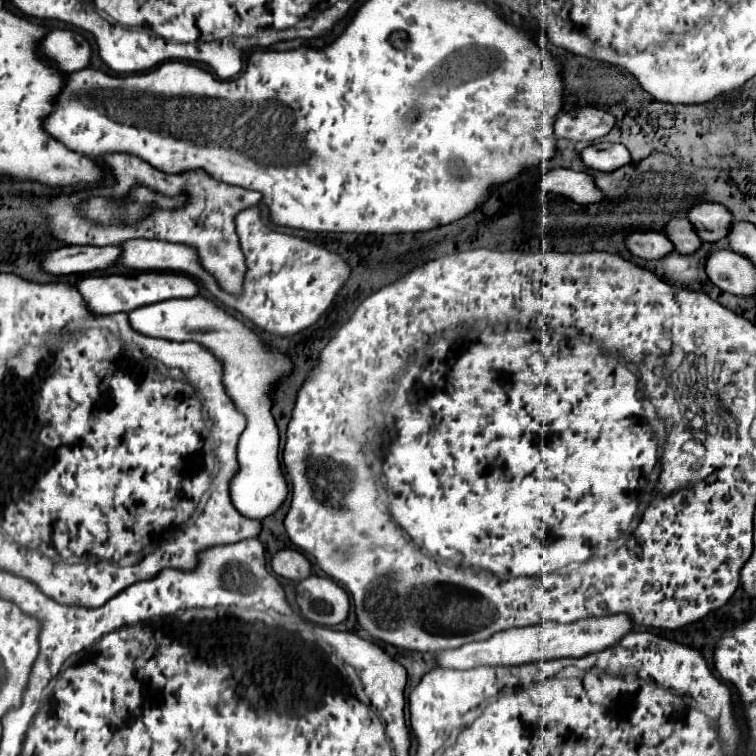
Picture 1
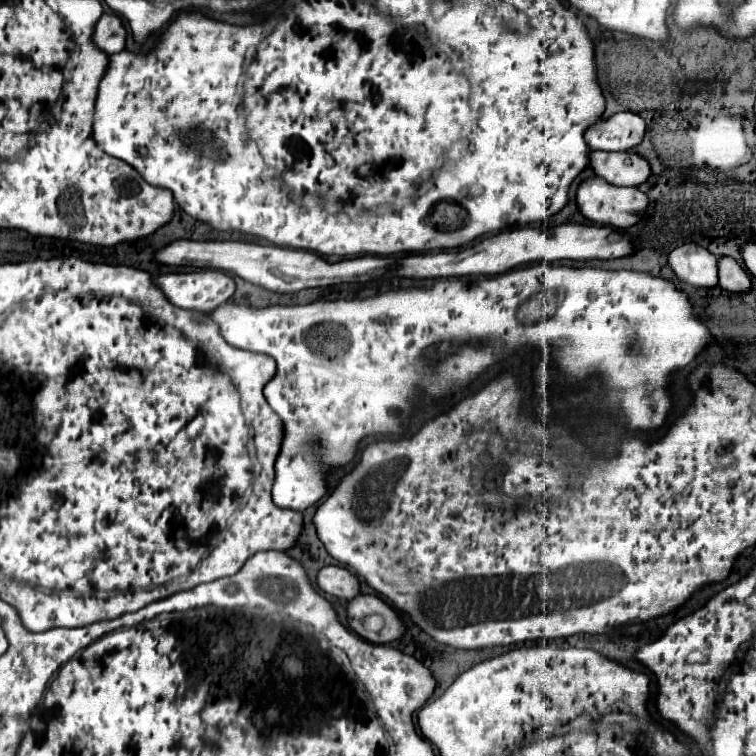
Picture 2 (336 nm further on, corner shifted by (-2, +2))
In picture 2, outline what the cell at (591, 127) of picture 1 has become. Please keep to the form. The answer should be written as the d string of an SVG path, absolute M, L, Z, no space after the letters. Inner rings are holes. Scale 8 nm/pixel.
M631 111L615 113L609 119L599 119L585 131L585 141L599 151L629 151L641 143L645 121Z

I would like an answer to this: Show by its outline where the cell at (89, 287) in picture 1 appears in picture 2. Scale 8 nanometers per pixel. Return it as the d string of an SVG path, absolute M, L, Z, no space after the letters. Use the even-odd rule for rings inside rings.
M221 271L167 273L155 277L153 283L175 307L201 313L211 313L235 291L233 279Z

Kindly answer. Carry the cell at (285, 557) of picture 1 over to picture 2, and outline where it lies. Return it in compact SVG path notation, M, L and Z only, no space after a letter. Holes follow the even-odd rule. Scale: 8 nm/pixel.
M327 565L317 573L317 585L325 593L339 599L353 599L359 595L359 581L347 569L337 565Z

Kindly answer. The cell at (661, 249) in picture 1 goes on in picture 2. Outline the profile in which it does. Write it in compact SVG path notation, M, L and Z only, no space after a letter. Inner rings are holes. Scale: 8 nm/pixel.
M685 243L669 253L669 267L679 281L685 281L695 287L715 287L717 271L715 271L715 255L707 249Z

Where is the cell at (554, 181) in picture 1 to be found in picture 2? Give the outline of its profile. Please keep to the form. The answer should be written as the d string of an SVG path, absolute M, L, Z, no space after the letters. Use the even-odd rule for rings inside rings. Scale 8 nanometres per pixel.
M593 175L593 177L587 177L585 181L581 181L581 185L577 187L577 207L593 223L627 229L633 223L637 223L641 213L645 211L647 195L641 193L637 187L617 187L617 185L607 183L599 175Z

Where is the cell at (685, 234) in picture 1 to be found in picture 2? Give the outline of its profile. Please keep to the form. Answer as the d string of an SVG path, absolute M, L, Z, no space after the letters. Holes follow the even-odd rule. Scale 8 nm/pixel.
M719 257L717 259L717 269L719 269L719 287L723 287L727 291L733 291L733 293L749 291L751 281L735 259Z

